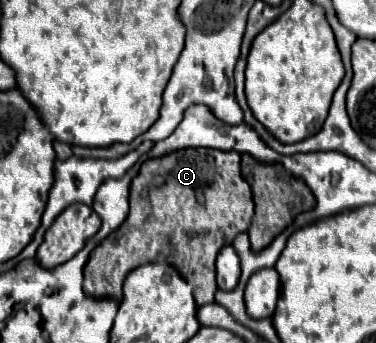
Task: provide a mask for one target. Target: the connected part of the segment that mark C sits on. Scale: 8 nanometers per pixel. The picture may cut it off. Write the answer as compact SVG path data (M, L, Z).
M187 148L173 152L163 158L147 160L139 168L139 174L131 182L129 190L129 216L127 220L111 232L89 256L83 274L83 292L91 298L111 298L115 302L121 300L121 286L129 272L143 264L159 264L165 262L183 276L183 280L191 286L193 298L197 306L205 306L213 302L217 292L215 284L215 258L221 248L229 246L239 232L245 232L251 224L253 216L253 200L249 186L241 180L241 158L237 152L221 152L211 148Z

